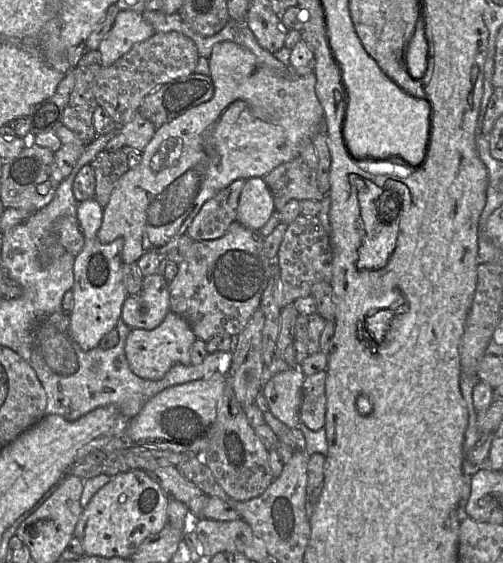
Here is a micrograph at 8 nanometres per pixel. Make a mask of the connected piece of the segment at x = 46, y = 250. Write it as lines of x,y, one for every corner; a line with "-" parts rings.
62,216
38,243
38,260
42,268
48,268
65,253
76,257
83,247
84,234
77,217

